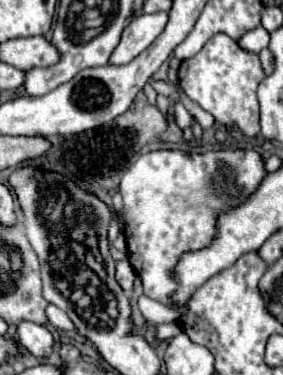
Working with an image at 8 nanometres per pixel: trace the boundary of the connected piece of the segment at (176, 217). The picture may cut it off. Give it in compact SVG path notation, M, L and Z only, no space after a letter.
M155 150L143 154L135 164L127 168L121 178L119 192L125 204L125 238L129 250L129 262L137 276L143 282L143 290L149 298L159 300L161 304L171 306L171 292L175 290L175 282L171 278L171 270L175 266L175 258L187 250L199 250L211 242L215 236L217 216L231 206L239 206L249 194L253 194L259 182L265 178L263 158L255 150L219 150L205 154L183 154L179 150Z

